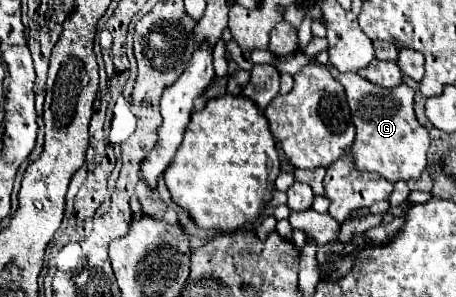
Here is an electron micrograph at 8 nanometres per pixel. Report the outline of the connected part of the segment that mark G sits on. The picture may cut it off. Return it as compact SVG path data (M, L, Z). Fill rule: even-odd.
M332 67L332 77L344 87L348 105L352 109L352 121L356 125L356 141L348 149L356 157L356 169L376 171L390 183L420 179L428 165L428 131L416 121L414 115L414 89L398 85L394 89L372 87L356 73L340 73Z

